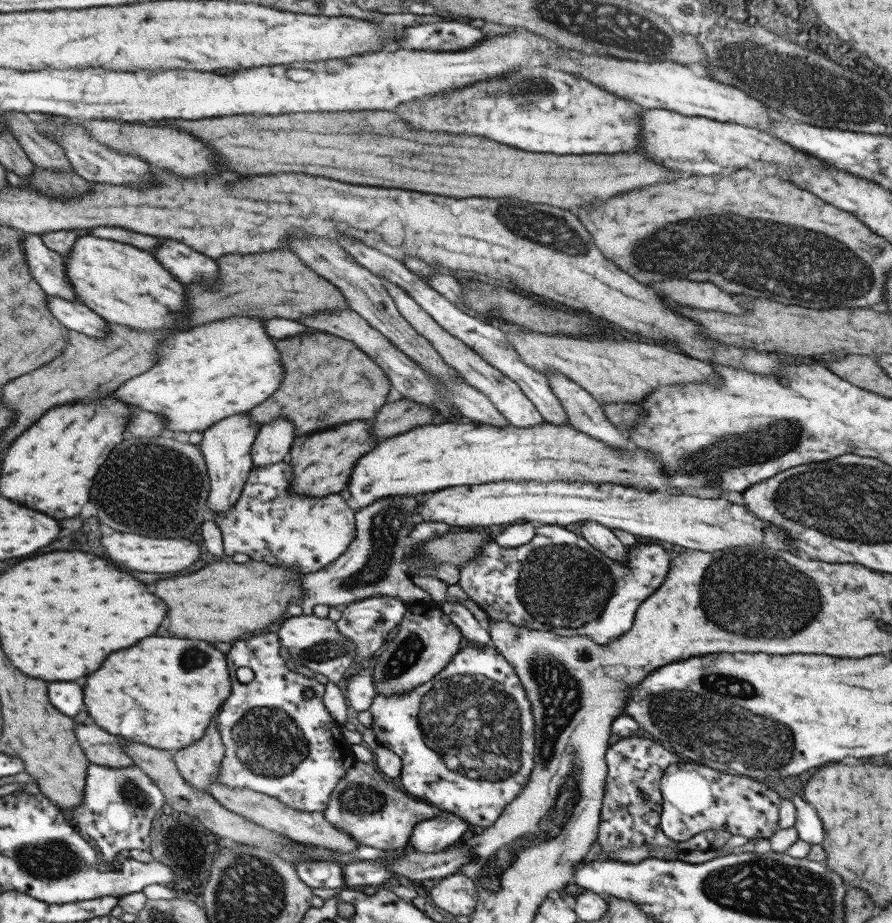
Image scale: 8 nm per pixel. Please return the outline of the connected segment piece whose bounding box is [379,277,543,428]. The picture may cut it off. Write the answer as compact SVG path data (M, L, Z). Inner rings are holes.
M379 278L382 287L392 298L399 314L409 323L419 336L422 336L439 353L443 362L456 370L456 374L462 378L469 386L482 392L489 402L506 418L509 425L517 428L529 428L539 424L542 420L540 412L534 407L534 404L525 398L522 390L510 378L501 374L497 369L491 367L477 353L472 351L466 344L463 344L458 338L451 336L439 327L434 320L400 287L386 278Z

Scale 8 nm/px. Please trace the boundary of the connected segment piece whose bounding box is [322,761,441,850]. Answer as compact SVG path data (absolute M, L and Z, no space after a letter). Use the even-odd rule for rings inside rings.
M355 761L334 786L322 815L352 836L359 845L378 850L401 849L407 845L415 824L436 817L441 810L435 811L431 803L405 795L382 777L369 763Z

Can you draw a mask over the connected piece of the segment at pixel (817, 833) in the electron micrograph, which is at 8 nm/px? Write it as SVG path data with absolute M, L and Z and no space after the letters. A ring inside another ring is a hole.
M798 795L789 799L795 809L796 819L793 827L797 831L798 839L810 845L819 844L823 840L823 828L815 809Z

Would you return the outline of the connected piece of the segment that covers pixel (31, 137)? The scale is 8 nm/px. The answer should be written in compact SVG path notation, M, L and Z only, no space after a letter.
M11 111L3 115L8 128L18 138L34 168L51 172L73 172L62 148L36 129L30 114Z

